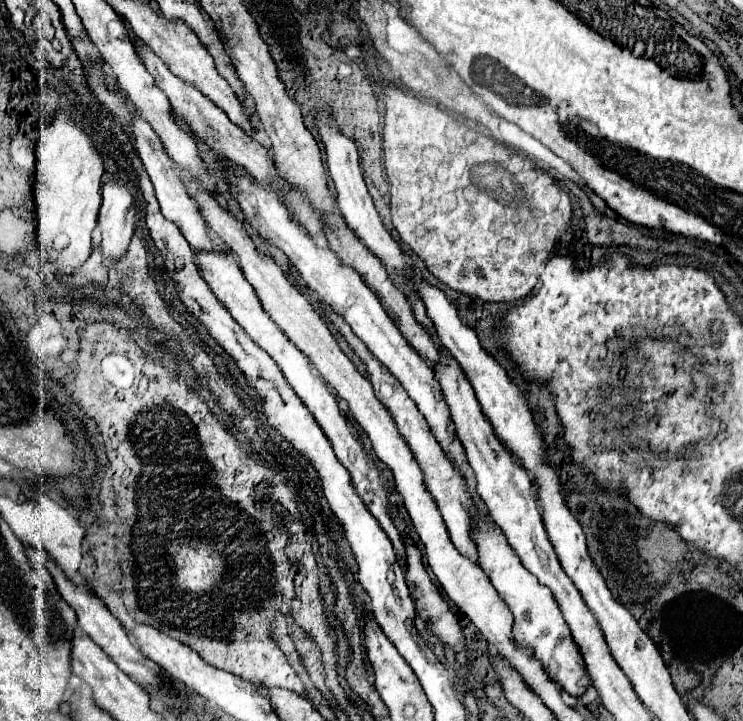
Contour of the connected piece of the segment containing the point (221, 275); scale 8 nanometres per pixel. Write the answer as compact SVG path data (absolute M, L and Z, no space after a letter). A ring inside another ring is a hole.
M195 252L195 258L199 262L197 266L201 268L201 276L209 284L211 292L231 312L231 316L237 320L237 324L279 364L283 376L287 378L287 382L291 384L295 394L301 398L301 402L309 408L309 412L313 414L317 424L323 428L325 436L333 444L333 450L335 450L339 462L349 470L357 494L361 496L361 500L365 502L369 512L375 516L379 526L389 536L389 540L391 540L391 544L393 544L393 548L397 552L397 558L399 558L399 562L401 562L401 566L405 570L407 568L405 534L401 534L399 528L393 522L393 516L391 516L391 506L393 504L391 504L391 498L389 498L387 480L383 478L383 474L377 468L377 464L373 460L369 460L369 456L367 456L367 452L363 448L363 442L357 438L357 434L351 428L347 416L341 414L339 400L333 394L333 390L329 388L329 384L325 384L325 380L319 376L319 372L315 372L315 366L311 364L311 360L307 360L307 356L303 356L303 352L299 352L299 348L295 348L295 344L291 344L287 340L287 336L283 336L283 330L267 316L267 312L263 312L263 306L259 304L259 298L255 296L255 290L245 280L245 276L243 276L241 268L237 266L237 262L233 260L233 256L229 256L229 254L221 254L219 256L217 252Z

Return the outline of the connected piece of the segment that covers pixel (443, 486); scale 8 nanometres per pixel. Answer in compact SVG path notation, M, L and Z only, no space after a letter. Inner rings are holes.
M323 304L325 310L327 310L327 318L337 326L337 330L347 338L349 346L355 350L355 354L365 362L367 366L367 372L369 372L369 378L371 378L371 384L373 384L373 390L375 390L375 396L389 408L393 420L397 422L397 428L399 432L403 434L403 438L407 440L415 460L419 462L419 466L423 468L423 474L425 474L425 484L427 484L427 490L433 494L439 510L441 510L441 516L447 524L447 530L449 530L449 536L455 544L455 548L459 548L459 552L463 552L465 556L477 560L477 548L473 544L473 540L469 538L469 528L473 524L473 514L475 514L475 506L471 504L471 496L465 492L465 482L463 478L453 470L451 462L445 458L439 442L435 440L435 436L431 434L431 428L427 424L427 420L421 416L417 404L407 396L405 388L399 384L399 380L395 380L395 376L391 376L391 372L367 350L367 346L363 342L359 342L359 338L353 334L353 330L349 328L349 324L339 316L335 314L327 304Z

